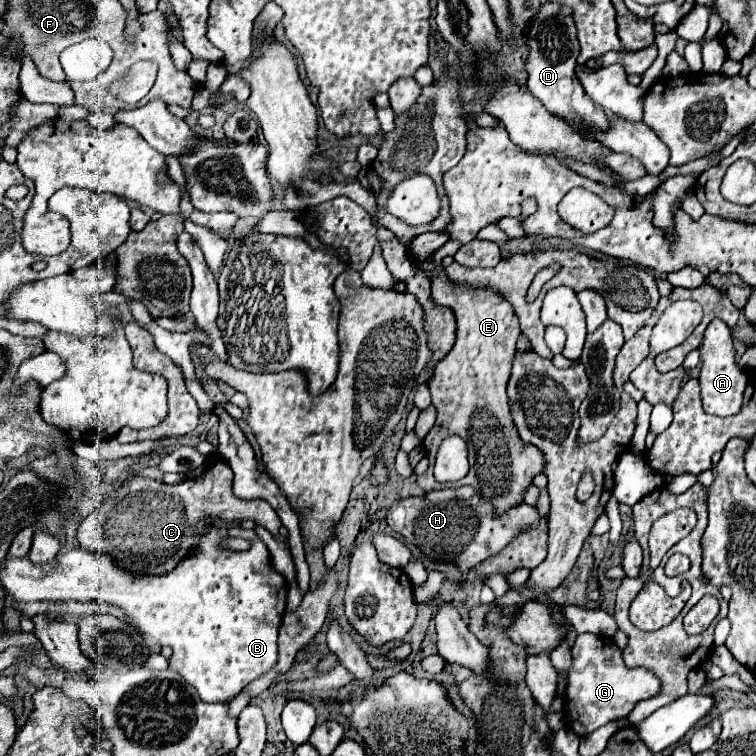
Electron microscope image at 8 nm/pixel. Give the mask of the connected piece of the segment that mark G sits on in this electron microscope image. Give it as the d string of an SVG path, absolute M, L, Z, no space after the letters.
M594 633L578 635L572 647L572 657L564 723L580 737L594 733L608 721L628 717L640 699L654 697L660 691L660 681L648 669L626 669L622 651L608 637L598 637Z

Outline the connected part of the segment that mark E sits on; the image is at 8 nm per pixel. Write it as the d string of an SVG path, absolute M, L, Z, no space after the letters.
M438 267L438 277L432 281L432 299L454 311L458 331L452 351L436 365L434 377L428 383L432 405L436 407L436 425L430 429L422 445L430 463L434 463L438 447L446 437L462 437L470 449L470 473L460 483L440 485L432 475L434 465L430 465L428 471L418 477L418 485L424 493L440 487L470 485L492 503L494 515L498 517L524 503L524 493L532 485L534 475L544 471L544 457L540 449L520 441L518 429L512 423L506 395L512 357L516 355L516 341L520 337L518 317L514 315L512 305L500 295L488 289L456 285L448 281L442 267Z

